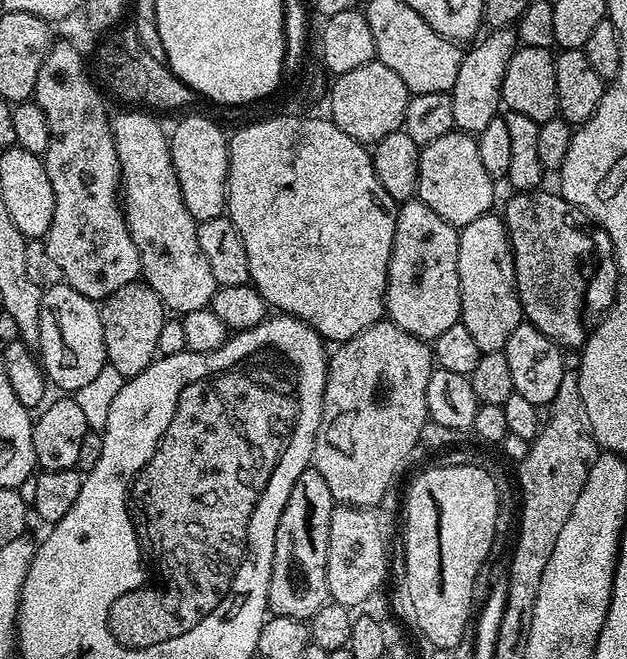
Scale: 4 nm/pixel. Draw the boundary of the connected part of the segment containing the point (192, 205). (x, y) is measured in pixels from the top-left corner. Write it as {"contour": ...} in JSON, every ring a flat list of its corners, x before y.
{"contour":[[188,116,170,132,172,165,182,186,186,210,196,221,225,215,228,198,228,145,229,137,208,116]]}

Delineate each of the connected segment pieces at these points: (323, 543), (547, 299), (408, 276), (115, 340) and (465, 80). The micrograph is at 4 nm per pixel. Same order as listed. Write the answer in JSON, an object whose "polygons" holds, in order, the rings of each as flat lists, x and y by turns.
{"polygons":[[[314,466,304,469,290,490,290,498,280,515,278,530,274,538,274,562,270,574,270,590,268,591,268,610,272,616,285,616,303,622,312,619,320,607,329,603,328,595,328,539,330,538,330,518,334,501,330,486,326,486,326,478]],[[533,190,516,192,508,200,508,205,502,211,502,219,508,230,508,243,512,245,514,270,516,271,516,286,522,290,520,305,524,311,524,320,533,324,546,338,559,344,561,349,583,349,586,339,584,328,586,272,580,269,580,263,593,255,592,237,580,225,581,213,573,208,563,196,555,191]],[[413,198,403,201,396,212,396,229,388,263,388,285,384,291,386,316,391,323,431,342,460,319,458,242,460,233,430,206]],[[143,282,120,287,103,301,100,316,107,361,125,378,134,377,148,367,155,359,159,331,166,319,166,309,156,291]],[[515,27,497,28,487,34,489,36,481,35,469,47,473,48,464,52,450,93,456,128,469,134,478,134,486,130,486,122,490,122,490,118,494,118,501,111,504,75,510,58,518,47]]]}

